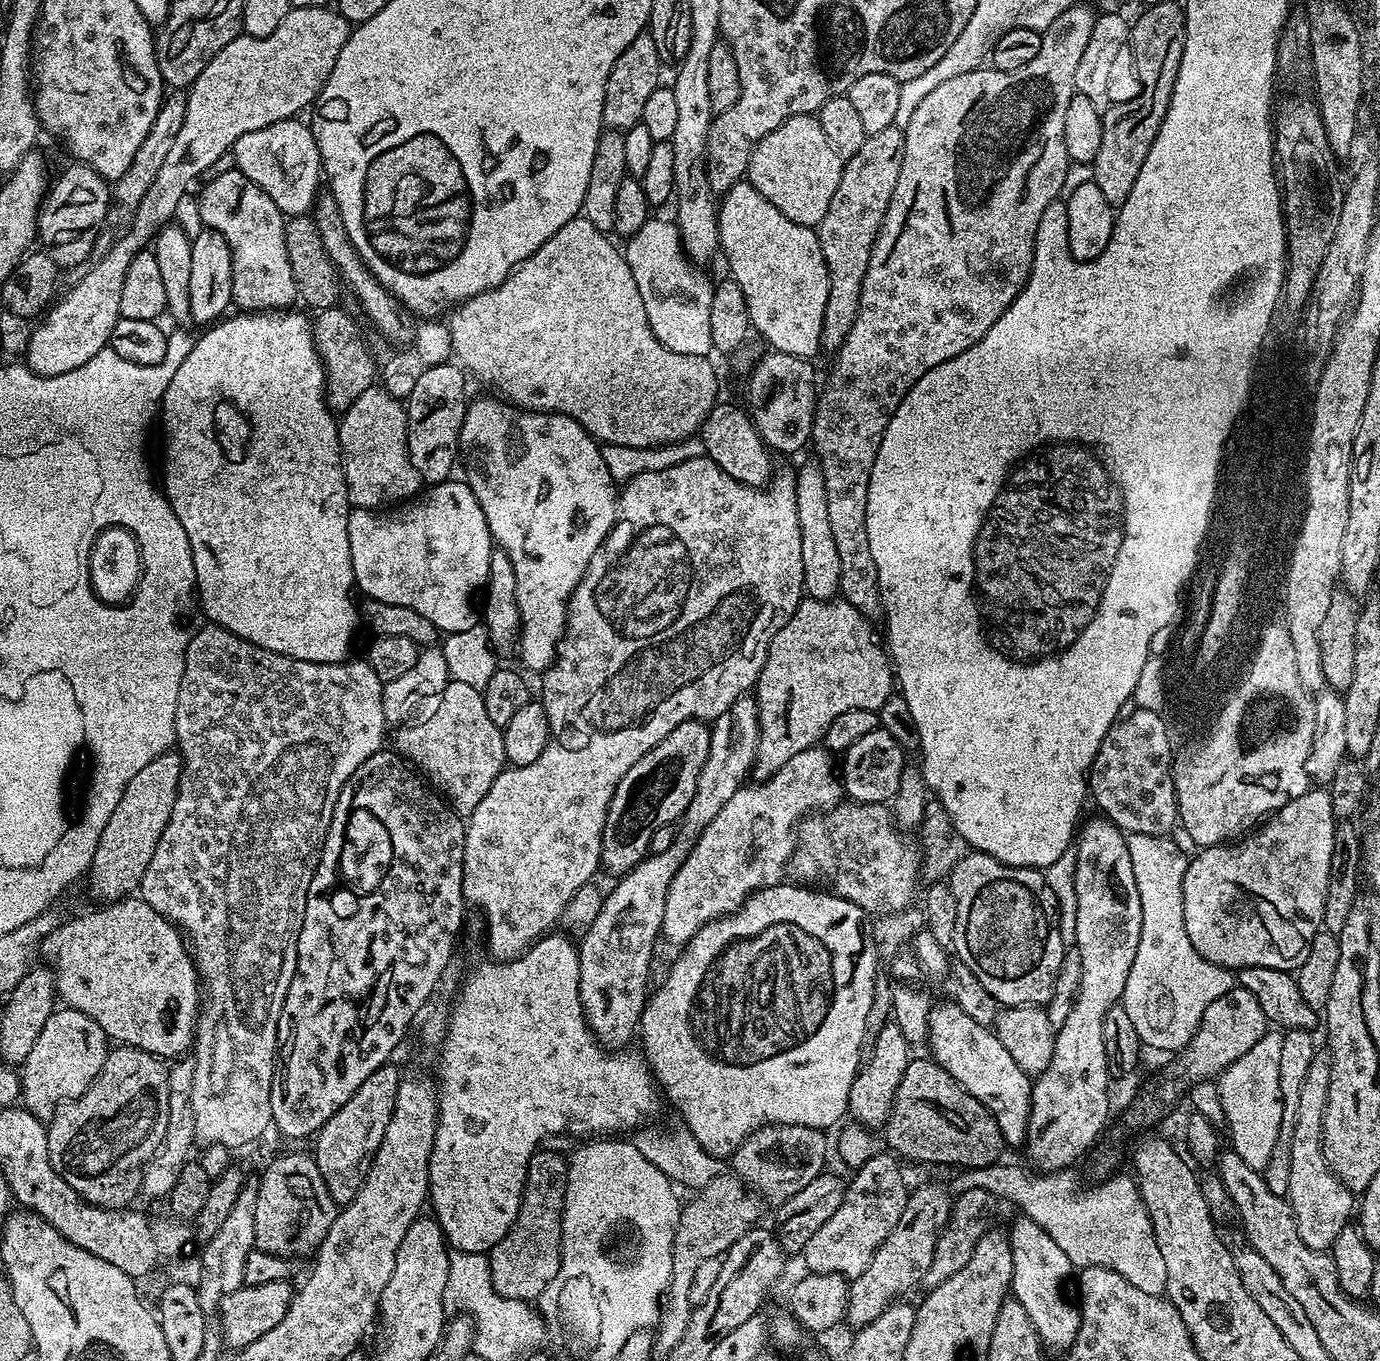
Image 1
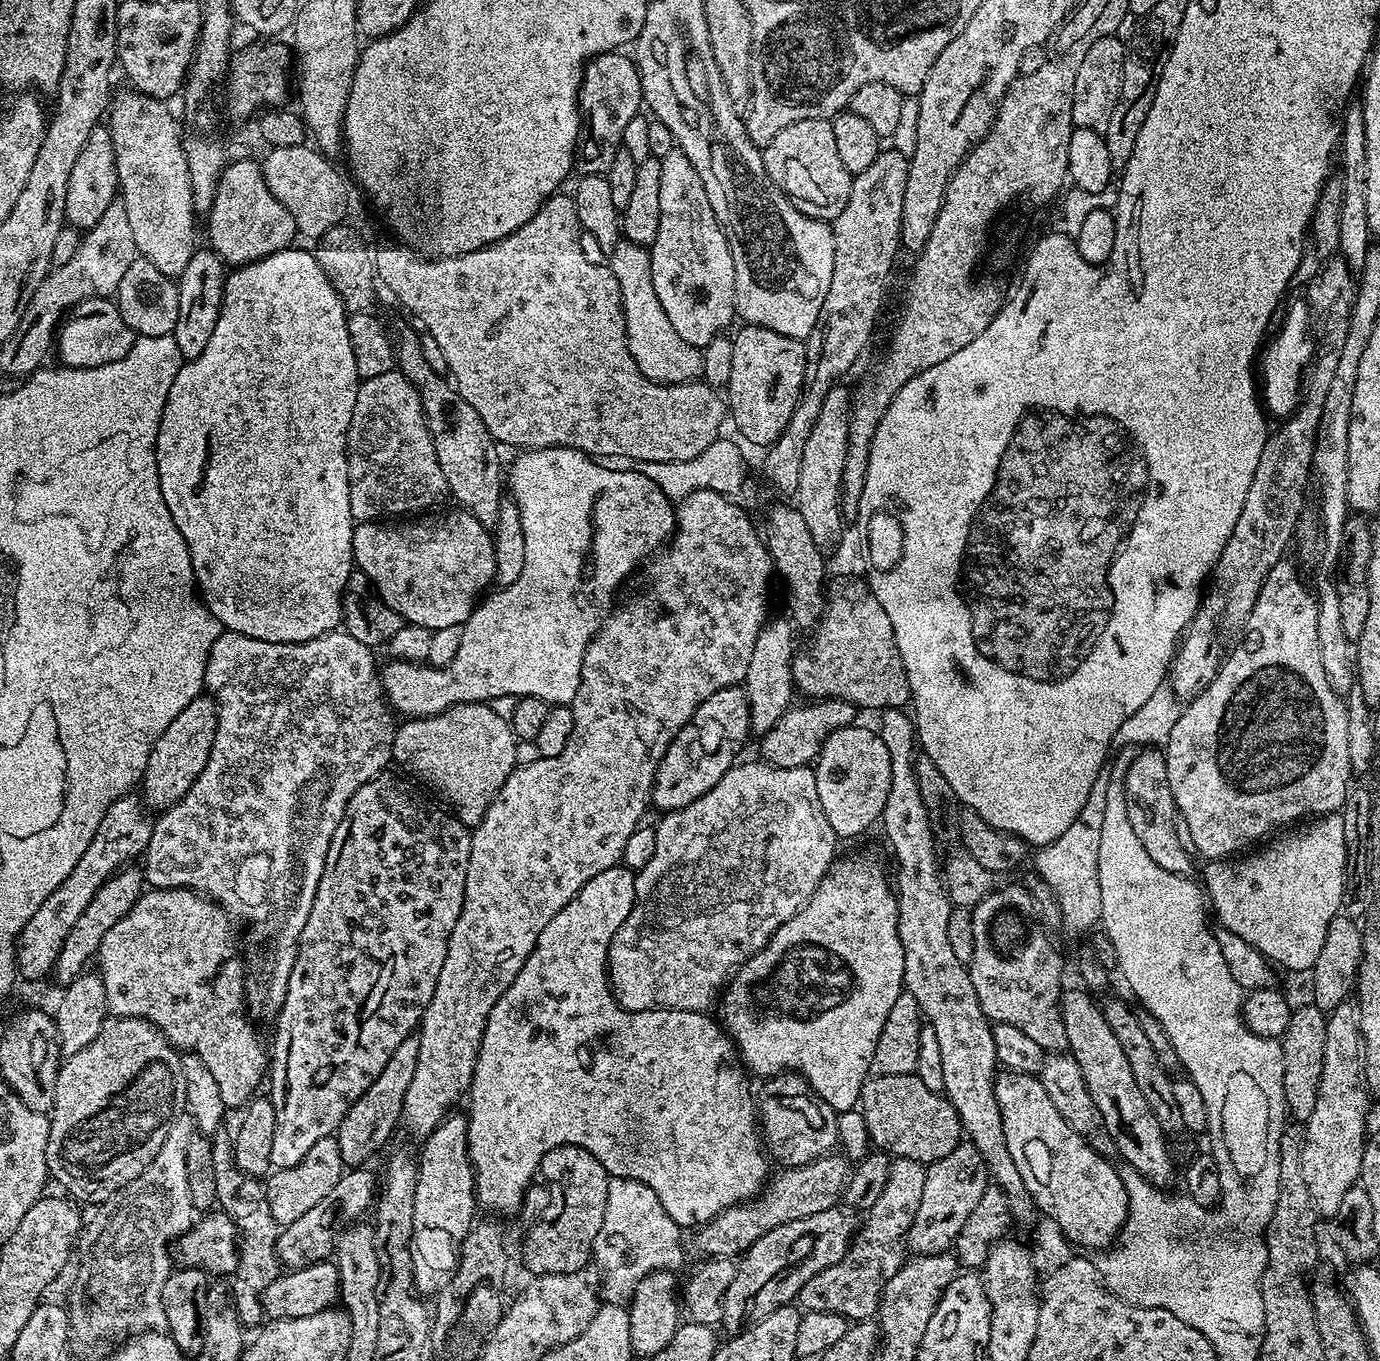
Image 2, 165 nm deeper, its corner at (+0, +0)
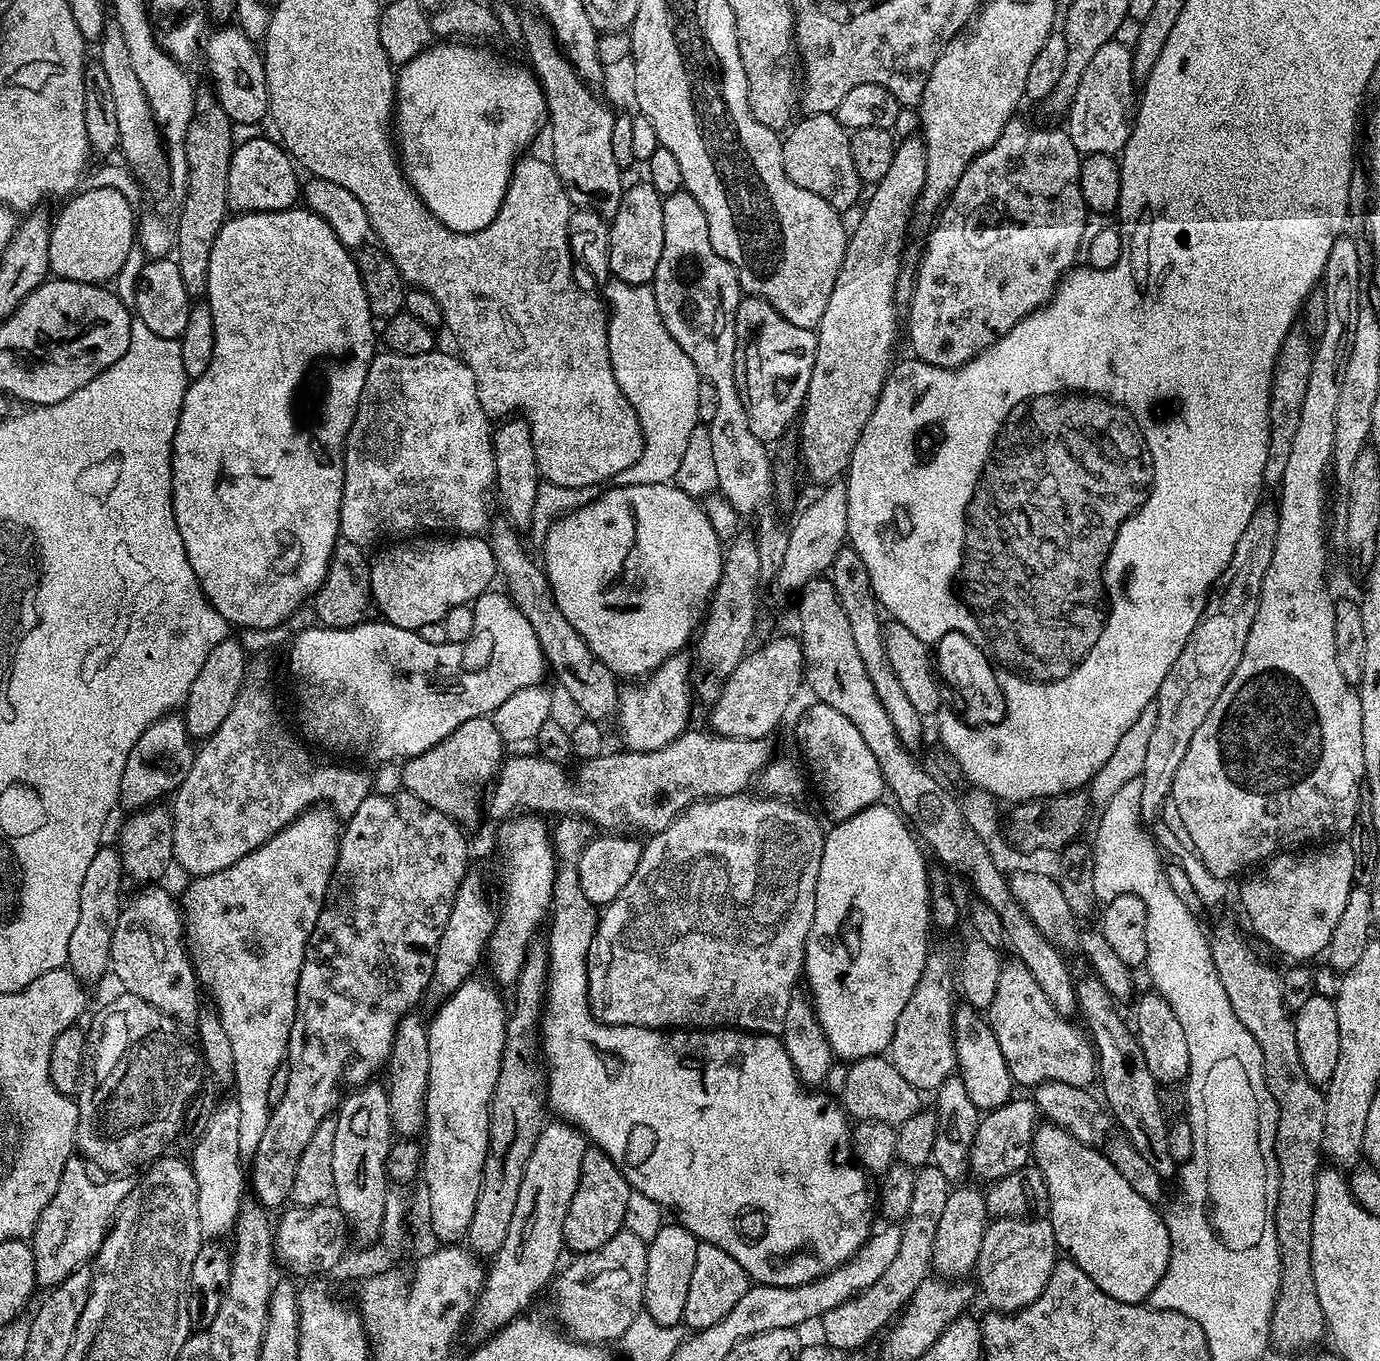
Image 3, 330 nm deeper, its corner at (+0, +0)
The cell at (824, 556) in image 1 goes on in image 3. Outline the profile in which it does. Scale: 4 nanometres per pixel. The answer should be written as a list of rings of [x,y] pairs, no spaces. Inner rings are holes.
[[[920,134],[905,136],[897,143],[894,150],[894,159],[890,161],[888,173],[879,180],[871,189],[872,197],[868,200],[868,205],[864,208],[864,213],[860,216],[860,221],[856,224],[856,229],[851,229],[848,245],[846,246],[846,254],[842,266],[838,270],[838,278],[834,282],[834,290],[830,290],[830,302],[826,302],[826,314],[822,314],[820,326],[816,332],[816,357],[814,358],[814,370],[810,374],[810,386],[808,387],[808,397],[804,399],[803,409],[798,417],[798,428],[800,424],[800,452],[804,455],[804,464],[802,466],[808,470],[808,476],[812,480],[817,480],[820,486],[827,486],[837,478],[843,477],[848,470],[848,463],[854,454],[854,446],[858,442],[858,438],[862,434],[862,430],[866,426],[866,422],[870,418],[870,414],[874,410],[874,406],[878,402],[878,398],[882,394],[882,386],[888,380],[889,371],[894,363],[892,351],[896,348],[896,307],[898,301],[896,299],[896,283],[902,271],[900,259],[904,256],[904,239],[908,236],[908,223],[914,217],[914,209],[916,200],[922,194],[922,186],[926,182],[926,146],[924,145],[924,137]]]

